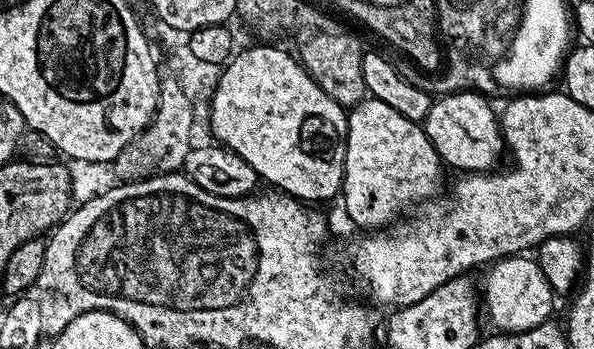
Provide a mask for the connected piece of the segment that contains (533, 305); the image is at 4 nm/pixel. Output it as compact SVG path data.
M512 257L498 259L483 272L485 275L482 307L483 310L484 307L488 310L489 321L496 326L493 328L500 333L529 331L553 318L552 298L554 298L554 292L550 281L546 281L546 273L542 273L539 262L535 258L528 259L525 263L516 262L520 261Z

